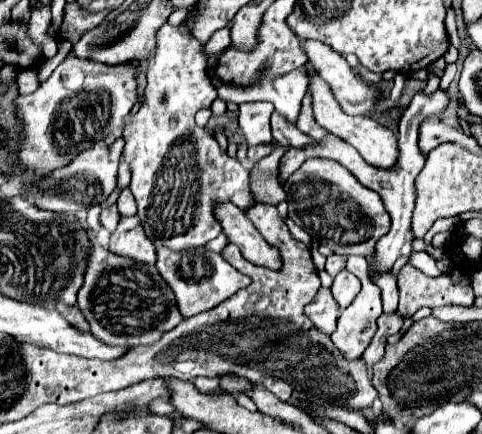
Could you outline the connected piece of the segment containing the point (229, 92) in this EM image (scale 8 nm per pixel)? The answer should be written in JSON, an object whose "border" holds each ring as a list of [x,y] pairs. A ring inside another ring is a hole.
{"border":[[[306,66],[292,70],[286,76],[276,76],[272,80],[262,80],[254,88],[230,88],[218,86],[218,98],[226,102],[246,102],[246,100],[268,100],[274,104],[276,112],[288,122],[296,122],[300,114],[300,104],[306,94]]]}

